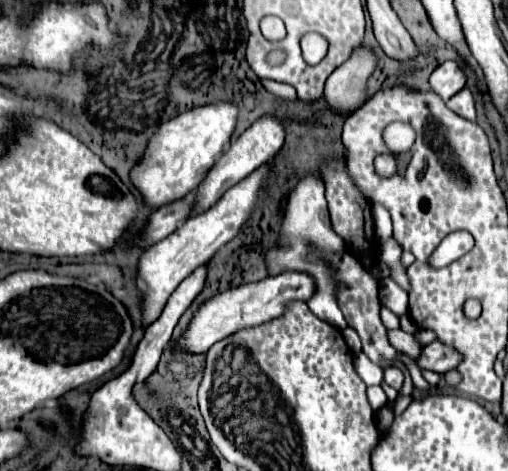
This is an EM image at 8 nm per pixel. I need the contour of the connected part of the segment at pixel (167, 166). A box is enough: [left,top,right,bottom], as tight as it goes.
[131,100,237,208]

